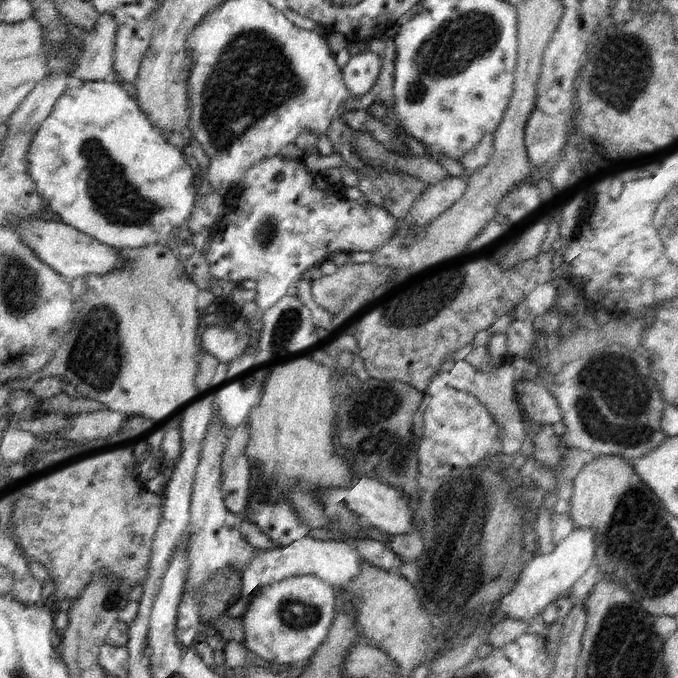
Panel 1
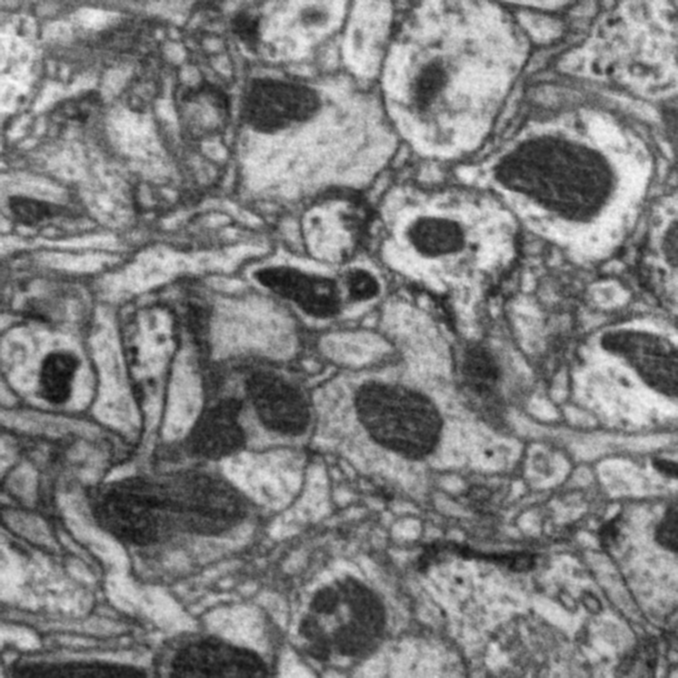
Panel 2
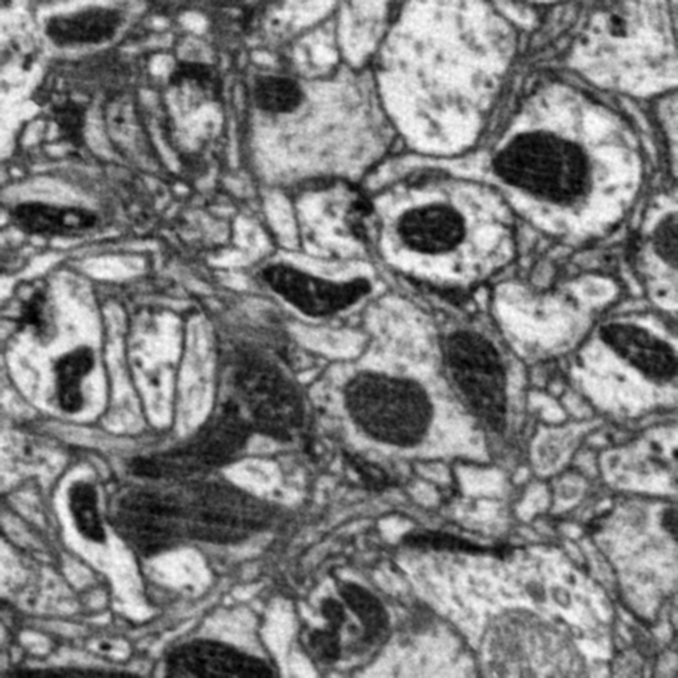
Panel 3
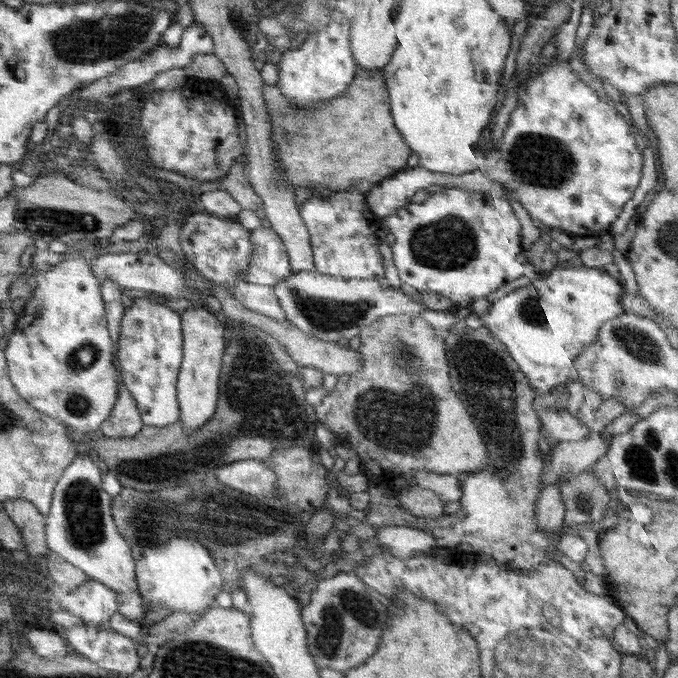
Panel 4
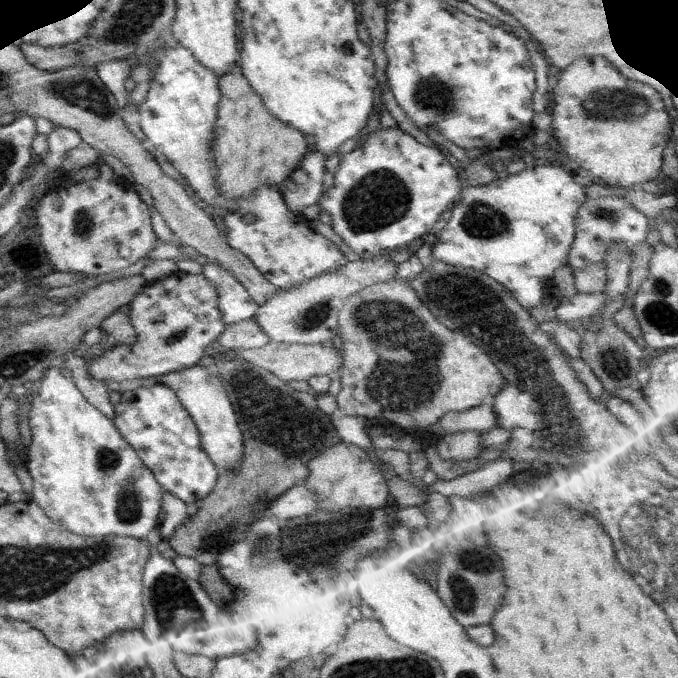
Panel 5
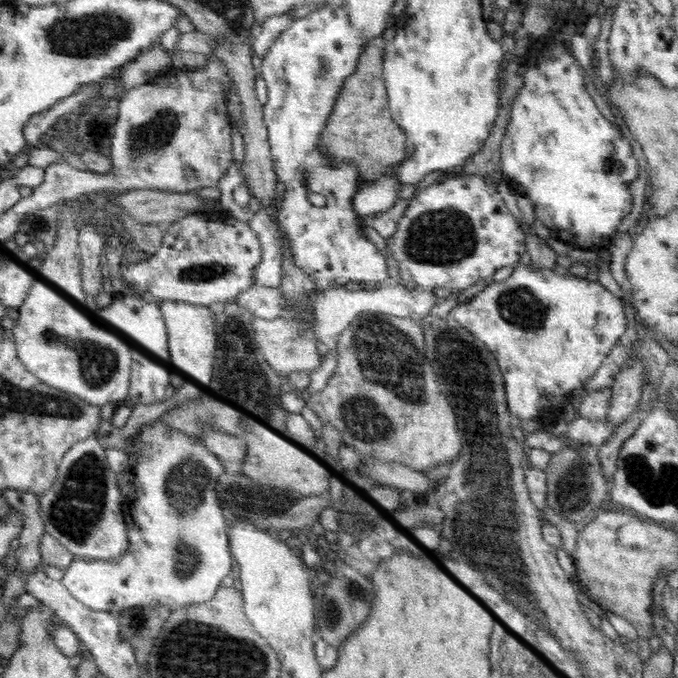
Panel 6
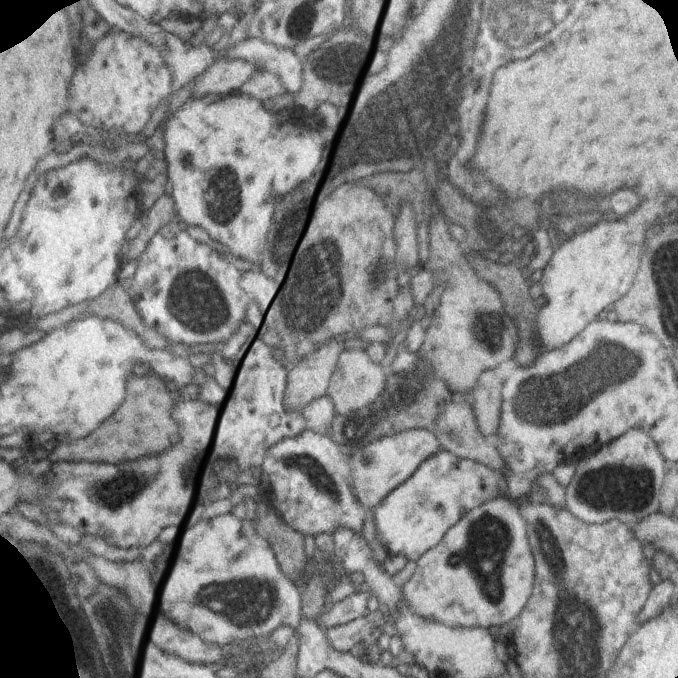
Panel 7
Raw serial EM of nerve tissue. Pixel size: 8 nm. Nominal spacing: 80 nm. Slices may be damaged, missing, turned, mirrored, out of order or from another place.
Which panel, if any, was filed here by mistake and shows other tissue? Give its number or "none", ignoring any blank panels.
none

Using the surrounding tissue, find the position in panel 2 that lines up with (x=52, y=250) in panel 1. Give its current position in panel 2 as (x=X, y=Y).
(x=359, y=37)

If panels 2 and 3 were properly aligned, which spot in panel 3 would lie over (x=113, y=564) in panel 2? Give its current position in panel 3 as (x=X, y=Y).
(x=119, y=571)

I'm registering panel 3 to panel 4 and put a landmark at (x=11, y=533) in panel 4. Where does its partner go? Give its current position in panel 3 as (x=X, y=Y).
(x=12, y=531)

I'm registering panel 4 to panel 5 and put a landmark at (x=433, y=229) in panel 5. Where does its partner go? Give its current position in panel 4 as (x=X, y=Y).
(x=485, y=294)

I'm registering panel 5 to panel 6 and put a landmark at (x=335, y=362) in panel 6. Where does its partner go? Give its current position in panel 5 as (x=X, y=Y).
(x=342, y=353)

